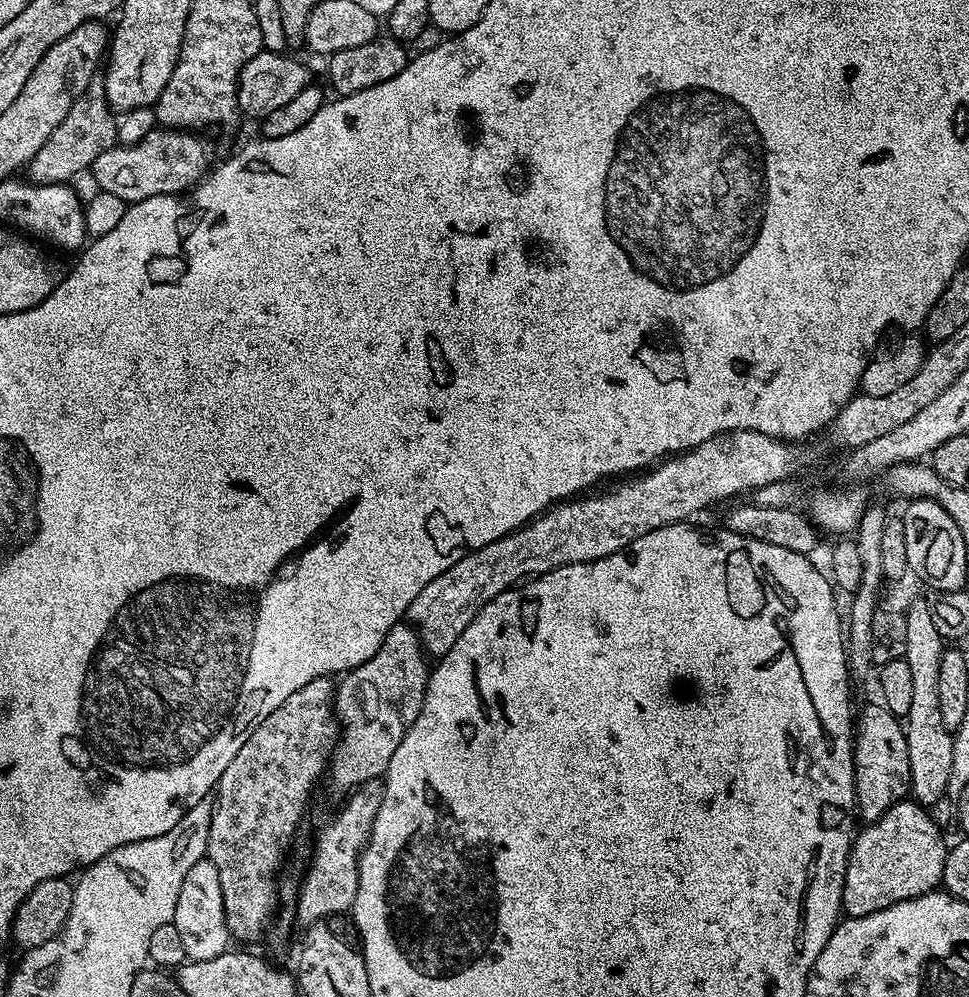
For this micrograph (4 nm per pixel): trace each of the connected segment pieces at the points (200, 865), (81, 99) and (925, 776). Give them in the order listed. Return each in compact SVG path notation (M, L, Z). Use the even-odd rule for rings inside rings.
M201 858L194 866L190 866L190 874L186 874L186 882L182 882L182 890L178 894L178 906L174 910L172 923L176 925L178 935L182 938L182 946L185 947L188 960L209 960L210 958L218 958L218 954L229 951L230 933L224 913L222 886L218 882L218 870L211 860Z
M93 82L74 102L74 106L70 106L66 118L62 118L54 134L46 138L42 150L34 154L31 164L27 165L27 175L38 184L63 184L79 172L87 173L98 154L117 147L117 123L117 117L104 97L103 83Z
M912 600L908 612L903 613L906 624L906 650L902 659L910 666L910 679L914 694L910 701L910 710L906 717L906 735L908 738L908 757L912 783L910 792L921 805L931 806L943 798L949 791L948 779L952 773L953 735L946 731L942 722L942 710L938 710L938 666L946 641L938 634L930 618L928 600Z

